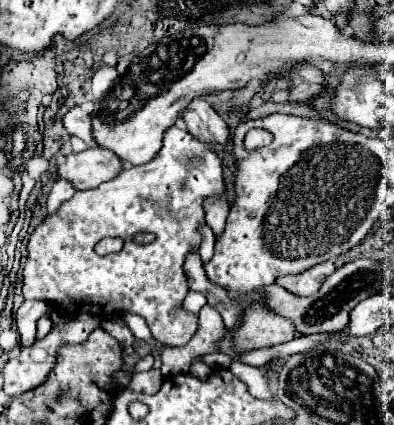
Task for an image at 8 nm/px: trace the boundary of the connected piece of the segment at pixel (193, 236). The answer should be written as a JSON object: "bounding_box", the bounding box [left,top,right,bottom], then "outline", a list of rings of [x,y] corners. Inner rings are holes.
{"bounding_box":[23,127,225,347],"outline":[[[171,127],[163,137],[161,151],[143,165],[125,169],[117,179],[103,183],[91,191],[75,191],[75,195],[65,201],[53,215],[45,217],[35,231],[29,235],[27,243],[27,263],[23,269],[23,295],[25,299],[43,299],[53,303],[65,313],[91,313],[91,315],[117,315],[117,313],[135,313],[141,315],[153,337],[163,345],[183,347],[197,333],[199,319],[195,313],[183,309],[183,299],[189,291],[187,275],[183,263],[187,253],[193,253],[201,245],[199,225],[205,225],[203,201],[207,197],[223,197],[225,179],[223,165],[209,147],[197,143],[183,127]],[[137,233],[153,233],[157,239],[151,245],[137,245],[133,237]],[[101,237],[121,237],[125,245],[119,253],[99,257],[93,247]]]}

